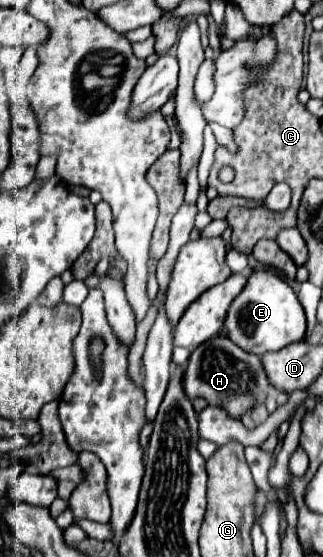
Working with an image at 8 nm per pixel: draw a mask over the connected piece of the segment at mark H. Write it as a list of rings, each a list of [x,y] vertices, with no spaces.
[[[216,335],[192,351],[184,375],[184,391],[190,399],[202,397],[212,405],[226,409],[234,419],[242,419],[242,413],[246,413],[250,405],[258,405],[258,401],[264,403],[270,389],[272,385],[262,369],[260,357],[240,349],[226,335]]]

